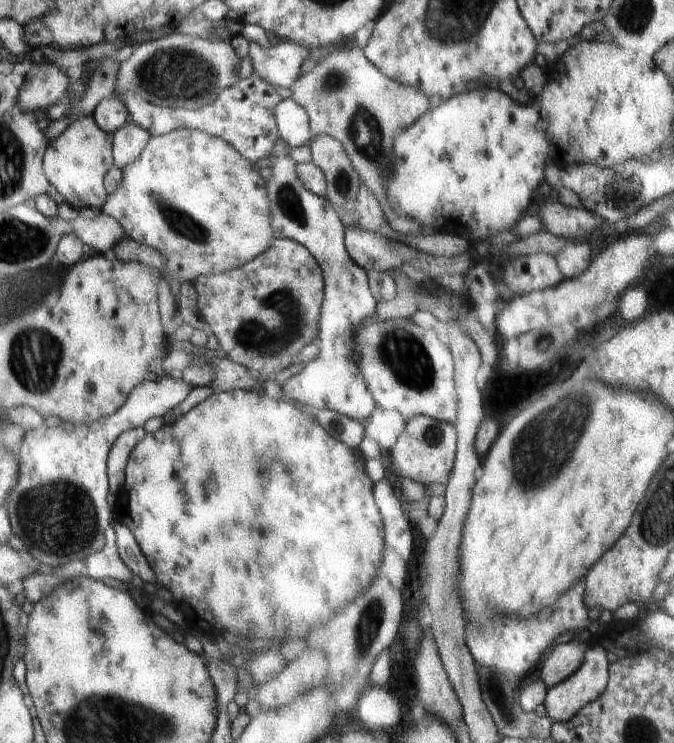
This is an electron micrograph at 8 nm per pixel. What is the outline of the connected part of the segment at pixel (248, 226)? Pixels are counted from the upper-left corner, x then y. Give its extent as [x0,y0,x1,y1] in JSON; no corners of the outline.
[101,128,275,285]

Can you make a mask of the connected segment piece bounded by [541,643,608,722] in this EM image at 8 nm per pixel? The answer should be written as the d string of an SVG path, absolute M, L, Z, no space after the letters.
M600 644L591 645L582 658L582 664L570 674L568 678L556 684L553 688L548 689L541 712L545 714L551 722L568 722L570 718L575 717L577 713L588 702L596 701L596 698L601 698L606 689L608 682L608 658L606 658L606 650L600 648Z

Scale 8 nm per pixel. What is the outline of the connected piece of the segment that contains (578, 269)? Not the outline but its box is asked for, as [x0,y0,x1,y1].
[554,242,592,279]

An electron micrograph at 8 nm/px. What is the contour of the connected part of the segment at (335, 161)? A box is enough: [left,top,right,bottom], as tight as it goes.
[311,134,361,216]

